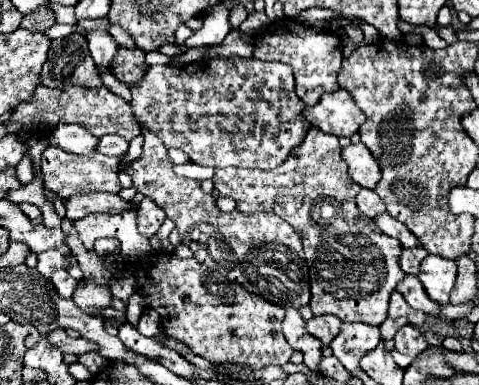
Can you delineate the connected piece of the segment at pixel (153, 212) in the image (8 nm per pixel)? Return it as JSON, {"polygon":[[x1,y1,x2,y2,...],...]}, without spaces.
{"polygon":[[143,198,137,210,137,228,143,236,153,236,165,220,165,212,151,198]]}

